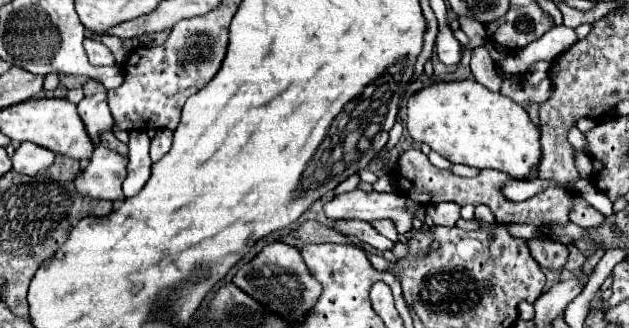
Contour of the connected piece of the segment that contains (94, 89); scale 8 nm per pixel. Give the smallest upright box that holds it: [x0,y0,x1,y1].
[79,79,113,147]

